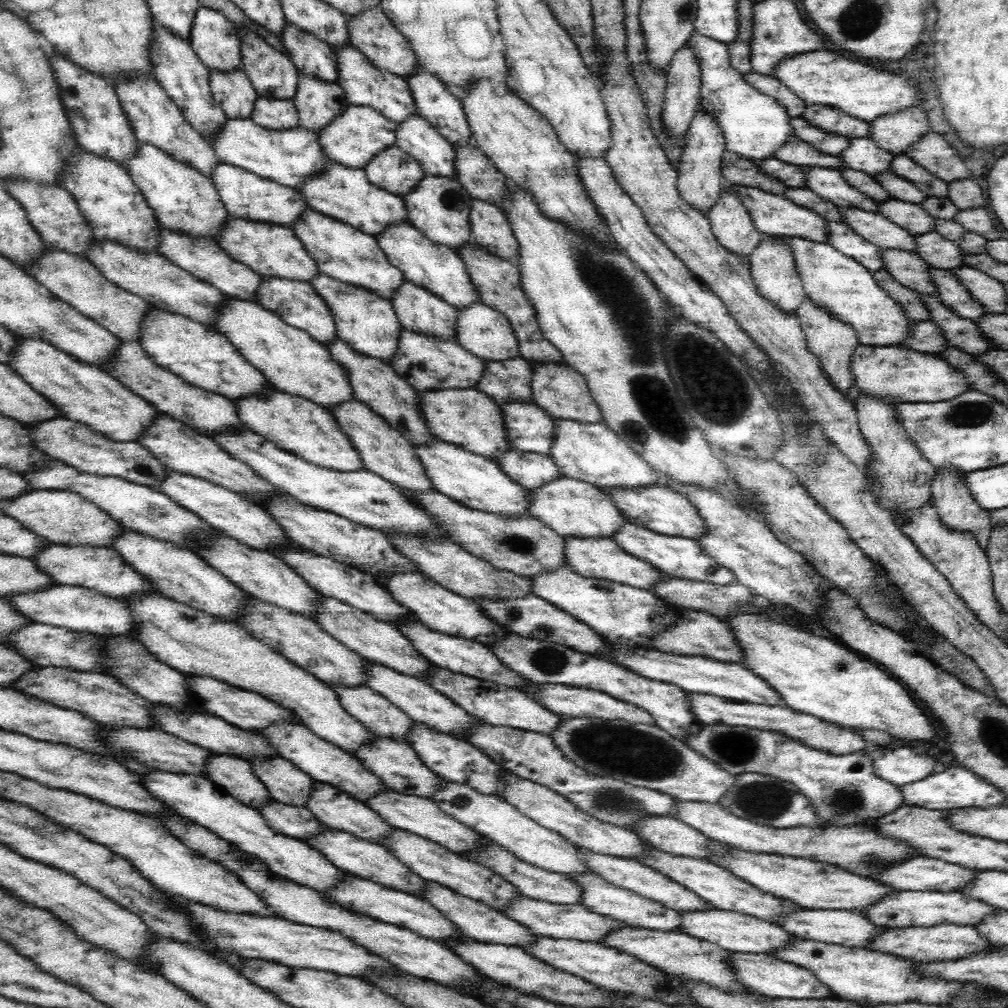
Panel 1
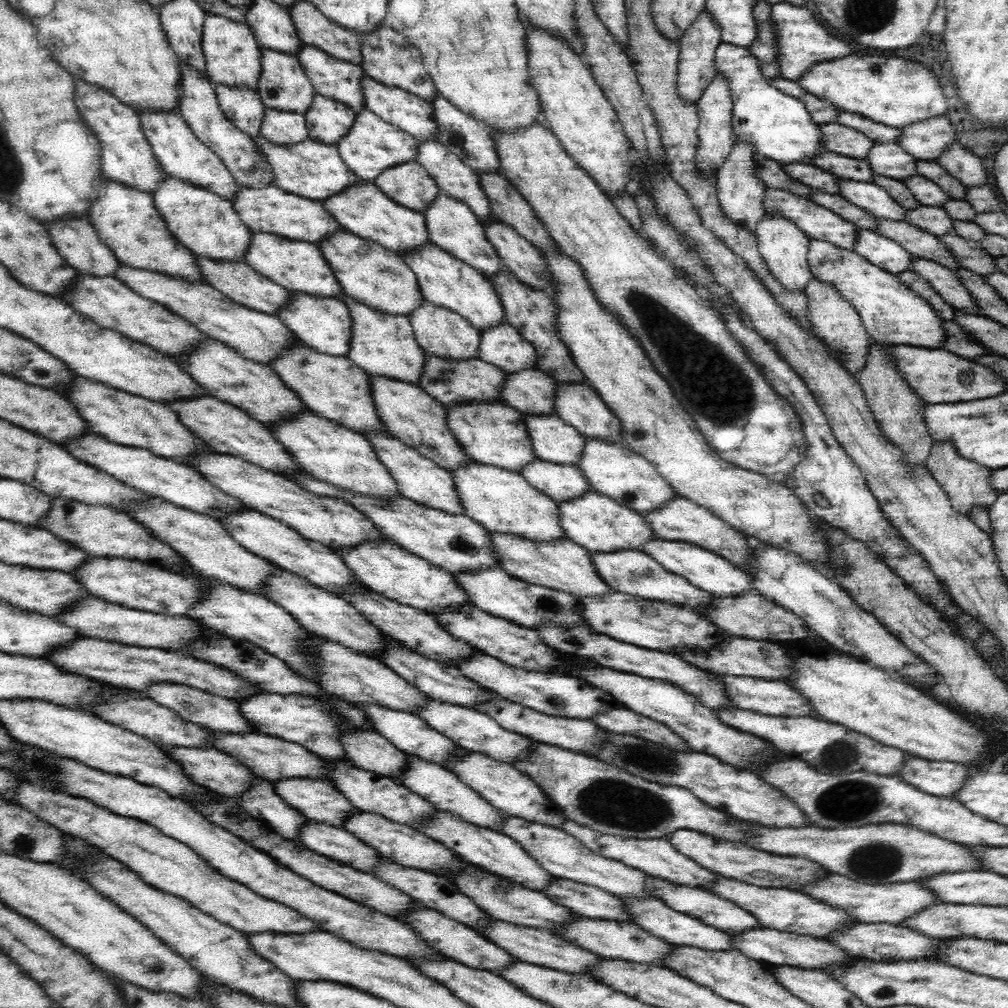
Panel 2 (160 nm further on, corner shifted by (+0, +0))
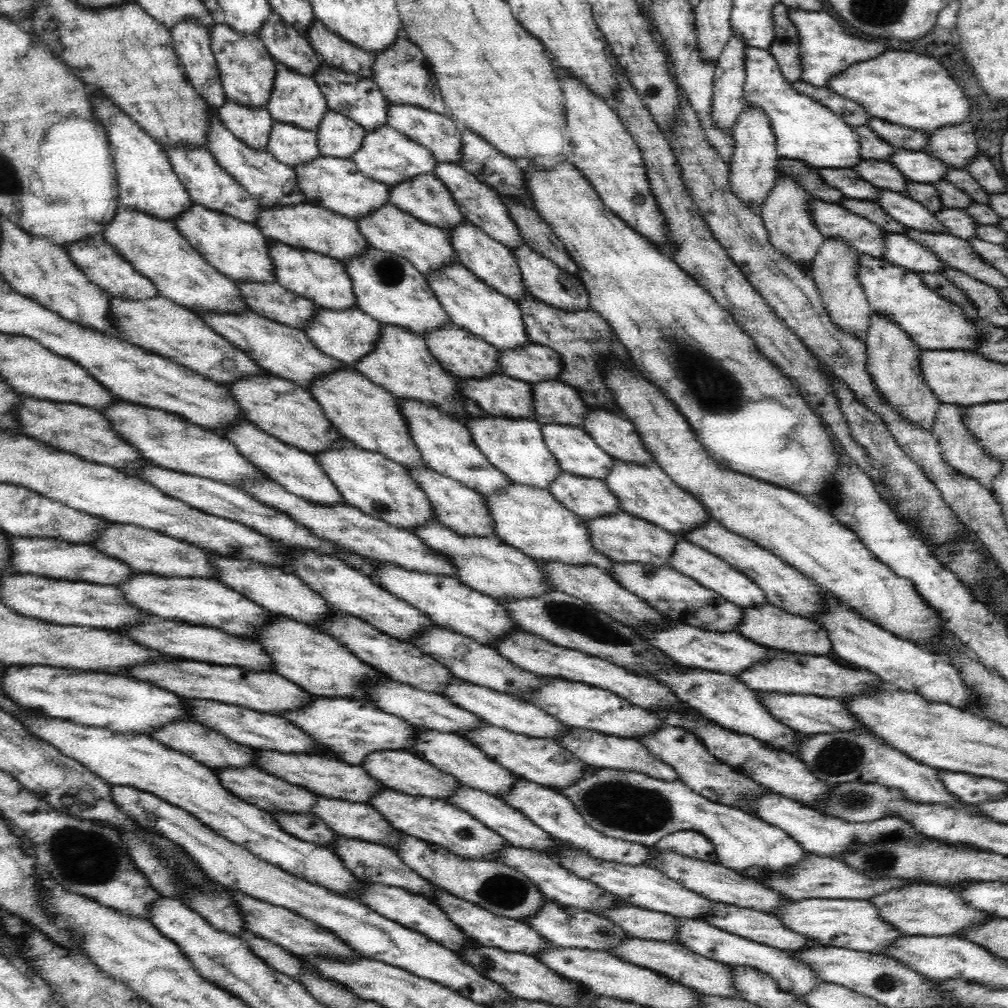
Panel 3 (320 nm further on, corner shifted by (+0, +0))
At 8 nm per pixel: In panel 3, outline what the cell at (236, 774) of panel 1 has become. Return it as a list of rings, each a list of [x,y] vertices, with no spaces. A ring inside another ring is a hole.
[[[276,815],[276,821],[288,834],[304,839],[306,842],[313,842],[319,847],[332,848],[335,840],[340,834],[328,828],[328,825],[316,815]]]

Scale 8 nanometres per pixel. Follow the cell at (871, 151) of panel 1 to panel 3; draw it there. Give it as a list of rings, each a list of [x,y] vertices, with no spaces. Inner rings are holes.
[[[896,148],[888,160],[910,181],[936,184],[946,181],[950,166],[944,164],[933,154],[924,151],[909,151]]]

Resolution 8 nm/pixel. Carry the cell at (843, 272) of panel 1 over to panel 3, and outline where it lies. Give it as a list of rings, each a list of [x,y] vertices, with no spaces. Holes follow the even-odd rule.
[[[861,253],[857,274],[860,286],[868,295],[873,313],[888,315],[888,318],[902,327],[912,341],[922,350],[966,350],[975,351],[982,344],[979,321],[968,319],[956,302],[929,290],[921,273],[896,266],[886,259],[874,258]]]

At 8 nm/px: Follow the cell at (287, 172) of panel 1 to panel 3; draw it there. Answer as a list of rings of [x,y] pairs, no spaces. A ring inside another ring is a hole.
[[[320,155],[309,163],[295,168],[300,190],[310,205],[319,206],[334,214],[349,218],[354,222],[367,217],[375,210],[387,205],[391,197],[391,187],[364,176],[353,159],[340,159]]]

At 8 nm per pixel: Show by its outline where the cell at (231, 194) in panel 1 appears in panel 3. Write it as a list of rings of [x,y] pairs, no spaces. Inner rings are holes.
[[[309,203],[295,207],[262,208],[257,218],[257,227],[265,238],[272,238],[276,242],[297,249],[325,254],[344,264],[350,259],[366,254],[372,247],[367,238],[364,238],[356,222]]]

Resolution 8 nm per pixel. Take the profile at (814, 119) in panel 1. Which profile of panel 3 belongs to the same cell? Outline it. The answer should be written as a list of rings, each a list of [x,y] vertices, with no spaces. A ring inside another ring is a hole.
[[[872,117],[867,125],[874,130],[880,138],[898,149],[909,151],[924,151],[927,149],[930,133],[920,130],[912,130],[906,126],[900,126],[882,119]]]

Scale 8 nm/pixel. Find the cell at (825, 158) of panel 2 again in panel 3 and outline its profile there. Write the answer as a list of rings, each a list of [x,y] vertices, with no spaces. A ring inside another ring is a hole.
[[[863,159],[853,169],[866,182],[895,193],[903,193],[906,190],[908,180],[889,161],[867,161]]]

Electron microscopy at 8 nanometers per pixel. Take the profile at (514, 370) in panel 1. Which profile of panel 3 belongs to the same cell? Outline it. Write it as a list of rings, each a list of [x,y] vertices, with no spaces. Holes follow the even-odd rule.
[[[558,381],[533,385],[534,408],[538,424],[572,426],[585,431],[588,406],[580,393],[569,384]]]

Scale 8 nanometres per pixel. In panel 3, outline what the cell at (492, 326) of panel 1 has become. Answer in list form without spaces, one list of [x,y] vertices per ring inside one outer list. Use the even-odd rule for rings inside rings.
[[[532,343],[522,350],[501,352],[499,366],[502,374],[535,385],[542,381],[558,381],[563,364],[556,351]]]

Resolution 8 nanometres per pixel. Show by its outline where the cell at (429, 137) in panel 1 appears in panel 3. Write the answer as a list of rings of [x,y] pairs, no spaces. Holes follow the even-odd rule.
[[[439,162],[433,174],[436,175],[452,193],[452,198],[459,206],[467,221],[480,228],[488,237],[508,247],[514,252],[518,247],[526,245],[520,236],[519,227],[512,220],[507,206],[501,201],[501,196],[488,185],[480,182],[472,173],[468,172],[461,165],[452,165]]]

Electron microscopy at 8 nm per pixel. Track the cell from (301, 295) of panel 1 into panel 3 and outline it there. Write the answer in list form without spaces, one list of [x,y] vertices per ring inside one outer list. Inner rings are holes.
[[[359,308],[338,313],[319,309],[319,318],[310,328],[306,328],[305,333],[322,353],[348,366],[355,366],[358,362],[362,362],[362,358],[368,358],[376,350],[381,330],[384,330],[384,324],[378,323]]]

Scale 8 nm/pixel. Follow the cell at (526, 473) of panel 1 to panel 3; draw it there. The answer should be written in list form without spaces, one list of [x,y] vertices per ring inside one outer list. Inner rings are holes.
[[[562,473],[550,485],[549,491],[585,522],[624,511],[604,481]]]

